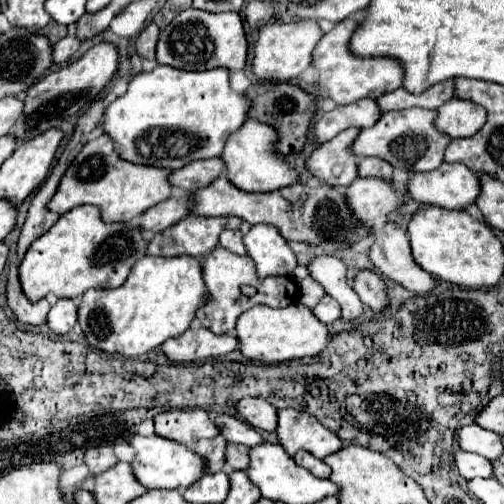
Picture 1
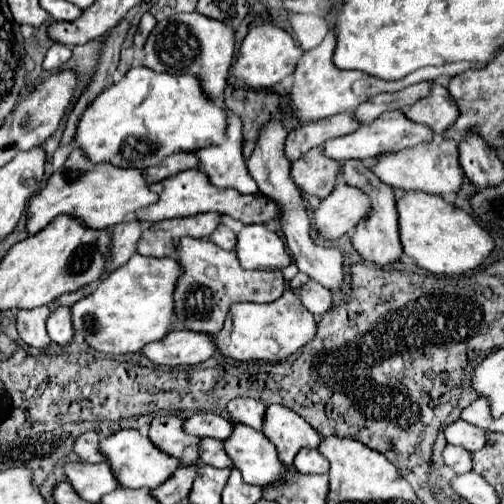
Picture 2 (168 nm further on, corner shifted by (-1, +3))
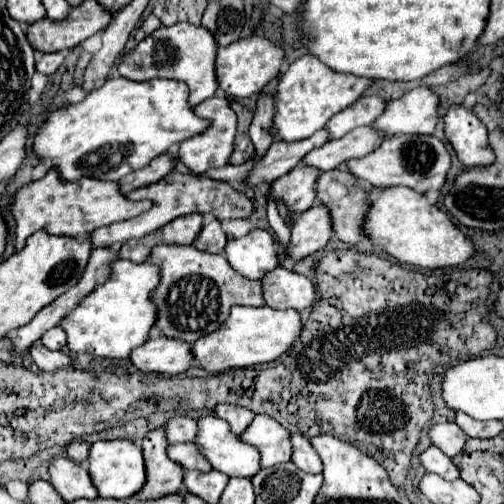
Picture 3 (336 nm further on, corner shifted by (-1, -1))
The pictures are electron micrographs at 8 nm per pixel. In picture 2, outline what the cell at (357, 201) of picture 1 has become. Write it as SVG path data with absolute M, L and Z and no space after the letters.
M340 182L316 210L316 228L328 240L342 235L353 236L355 227L372 210L372 202L360 188Z

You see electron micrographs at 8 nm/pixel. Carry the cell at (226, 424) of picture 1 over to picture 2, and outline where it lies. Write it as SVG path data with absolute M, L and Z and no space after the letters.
M198 412L194 416L190 416L184 422L184 430L188 434L194 436L210 436L210 438L218 438L218 440L226 440L232 434L232 422L228 422L226 418L214 414L214 412Z

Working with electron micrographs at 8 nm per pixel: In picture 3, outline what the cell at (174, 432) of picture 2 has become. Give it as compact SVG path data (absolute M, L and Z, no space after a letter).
M164 428L152 430L142 442L142 454L146 464L146 484L134 498L156 500L168 494L176 494L182 486L184 470L166 456L166 434Z

